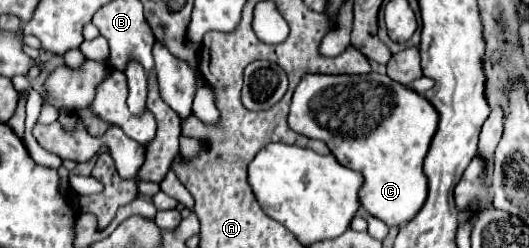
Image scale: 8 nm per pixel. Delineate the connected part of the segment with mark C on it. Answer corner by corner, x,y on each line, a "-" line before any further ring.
307,73
293,93
287,121
293,131
321,139
341,165
363,175
359,203
373,217
393,227
411,221
423,207
427,197
423,159
439,117
415,91
379,73

